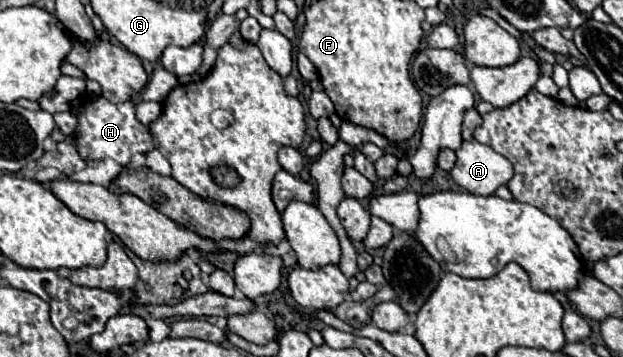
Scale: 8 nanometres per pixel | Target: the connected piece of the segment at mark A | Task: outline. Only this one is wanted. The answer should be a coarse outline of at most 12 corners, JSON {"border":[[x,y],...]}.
{"border":[[463,142],[451,176],[471,194],[495,194],[513,164],[491,146]]}

